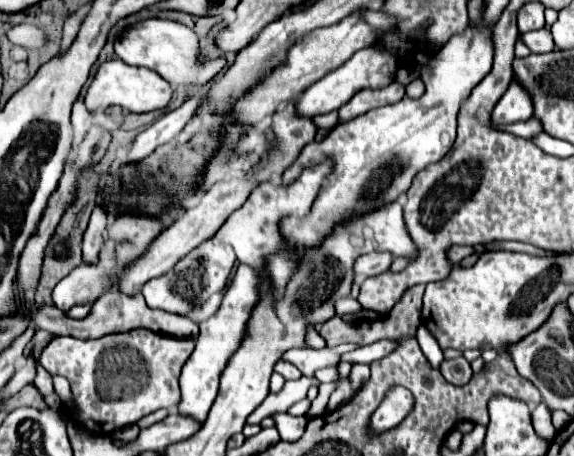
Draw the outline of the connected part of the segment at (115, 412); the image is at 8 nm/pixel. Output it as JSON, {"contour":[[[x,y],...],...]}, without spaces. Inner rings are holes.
{"contour":[[[145,328],[129,330],[123,334],[109,334],[97,340],[57,336],[45,346],[39,362],[49,374],[59,374],[69,380],[73,404],[73,410],[69,410],[71,418],[85,430],[91,430],[95,434],[111,434],[119,428],[135,424],[137,420],[159,408],[177,406],[181,398],[179,374],[185,360],[193,352],[193,346],[193,338],[169,338]],[[113,346],[133,346],[133,350],[109,350]],[[139,354],[141,358],[145,358],[145,366]],[[97,358],[101,358],[101,364],[97,364]]]}

